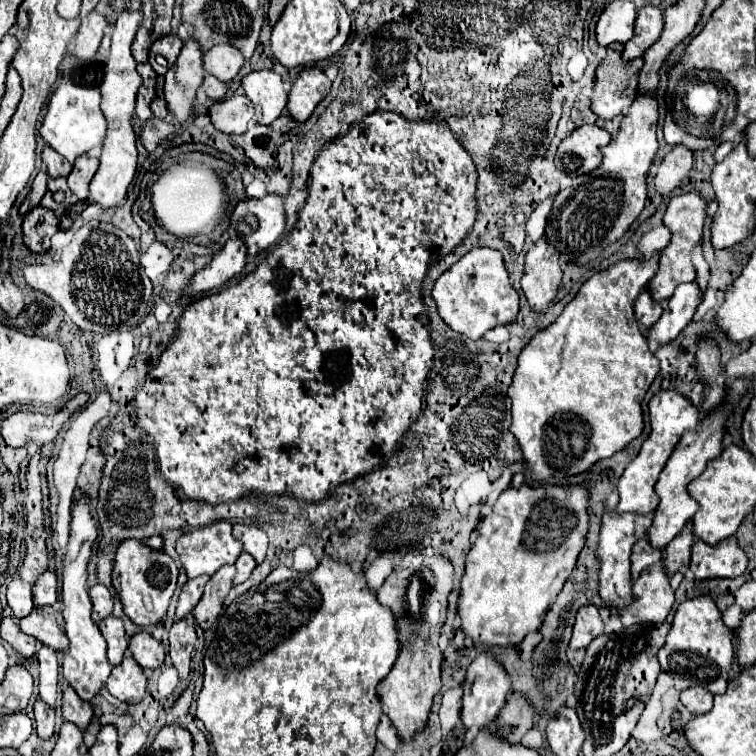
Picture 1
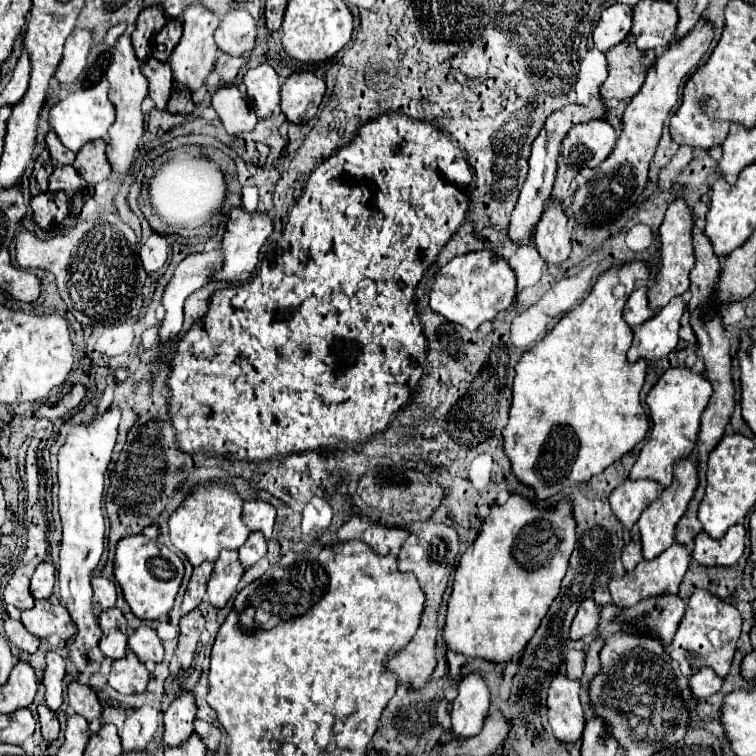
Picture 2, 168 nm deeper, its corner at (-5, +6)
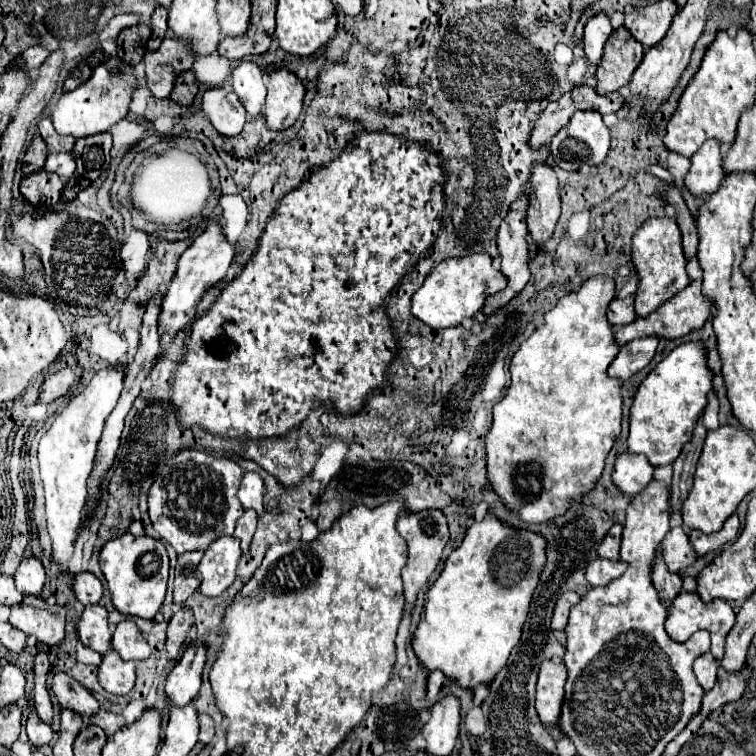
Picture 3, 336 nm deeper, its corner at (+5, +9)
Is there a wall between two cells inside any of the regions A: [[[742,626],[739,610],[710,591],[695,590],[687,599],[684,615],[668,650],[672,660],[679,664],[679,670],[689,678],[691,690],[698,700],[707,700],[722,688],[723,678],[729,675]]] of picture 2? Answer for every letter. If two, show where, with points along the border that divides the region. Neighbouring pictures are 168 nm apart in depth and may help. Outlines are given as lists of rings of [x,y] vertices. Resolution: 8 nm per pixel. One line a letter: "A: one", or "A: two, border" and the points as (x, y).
A: two, border (723, 677), (708, 665), (704, 665), (689, 678)

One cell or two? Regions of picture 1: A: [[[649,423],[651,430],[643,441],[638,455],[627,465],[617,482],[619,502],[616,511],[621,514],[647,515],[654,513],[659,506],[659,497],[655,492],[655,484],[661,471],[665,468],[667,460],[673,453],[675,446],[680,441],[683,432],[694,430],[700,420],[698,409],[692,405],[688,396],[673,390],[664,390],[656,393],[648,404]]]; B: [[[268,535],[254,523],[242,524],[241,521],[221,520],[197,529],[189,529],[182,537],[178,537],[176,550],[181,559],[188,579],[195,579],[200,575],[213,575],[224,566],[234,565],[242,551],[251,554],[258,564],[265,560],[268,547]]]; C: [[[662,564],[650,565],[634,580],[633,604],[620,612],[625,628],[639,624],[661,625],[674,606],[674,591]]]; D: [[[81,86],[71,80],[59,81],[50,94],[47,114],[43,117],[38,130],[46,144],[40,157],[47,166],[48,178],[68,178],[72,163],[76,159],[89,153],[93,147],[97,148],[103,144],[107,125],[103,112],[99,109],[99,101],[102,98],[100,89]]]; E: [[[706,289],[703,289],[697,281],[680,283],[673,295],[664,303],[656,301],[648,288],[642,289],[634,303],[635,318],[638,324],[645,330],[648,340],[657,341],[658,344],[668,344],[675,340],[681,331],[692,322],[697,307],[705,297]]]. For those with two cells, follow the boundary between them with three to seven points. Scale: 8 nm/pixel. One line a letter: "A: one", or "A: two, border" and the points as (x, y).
A: one
B: two, border (233, 522), (231, 524), (231, 534), (244, 549)
C: one
D: two, border (46, 145), (62, 154), (71, 163)
E: two, border (663, 303), (662, 312), (646, 331)

